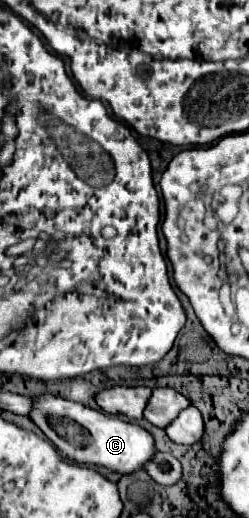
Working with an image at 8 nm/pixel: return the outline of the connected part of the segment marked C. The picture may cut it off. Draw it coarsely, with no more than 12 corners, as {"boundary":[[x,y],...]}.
{"boundary":[[61,396],[27,414],[79,464],[131,474],[155,454],[137,424]]}

